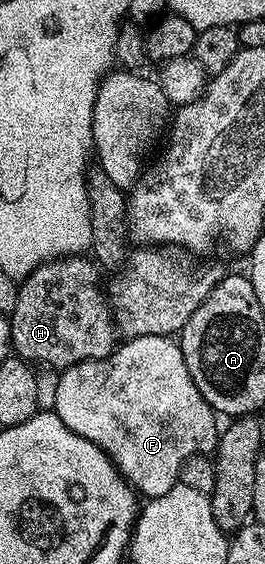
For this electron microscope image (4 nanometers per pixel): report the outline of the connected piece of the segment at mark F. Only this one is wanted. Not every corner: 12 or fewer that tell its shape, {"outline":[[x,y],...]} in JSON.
{"outline":[[170,336],[61,371],[53,413],[142,496],[213,455]]}

